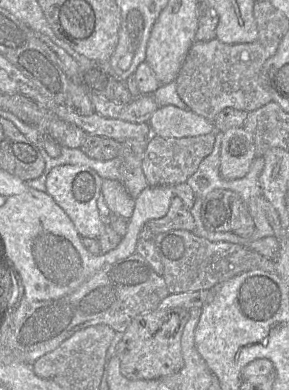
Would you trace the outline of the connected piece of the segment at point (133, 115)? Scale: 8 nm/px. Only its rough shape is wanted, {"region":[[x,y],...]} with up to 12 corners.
{"region":[[149,94],[129,103],[96,95],[97,114],[131,123],[148,123],[159,107]]}

